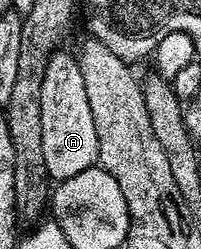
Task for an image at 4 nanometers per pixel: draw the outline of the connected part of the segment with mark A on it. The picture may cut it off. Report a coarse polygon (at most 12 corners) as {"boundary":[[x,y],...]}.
{"boundary":[[55,51],[41,87],[51,181],[98,164],[96,122],[71,53]]}

